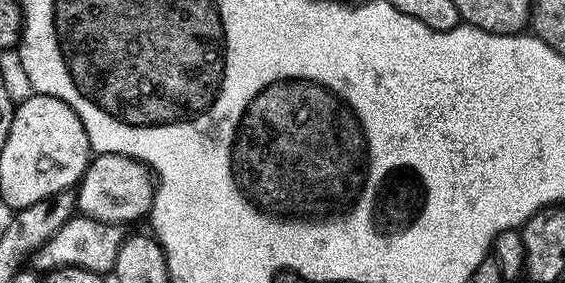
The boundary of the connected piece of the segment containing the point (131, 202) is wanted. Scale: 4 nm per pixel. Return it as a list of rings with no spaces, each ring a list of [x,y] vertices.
[[[96,154],[75,191],[76,210],[99,222],[129,224],[151,211],[153,193],[154,178],[143,162],[121,154]]]

